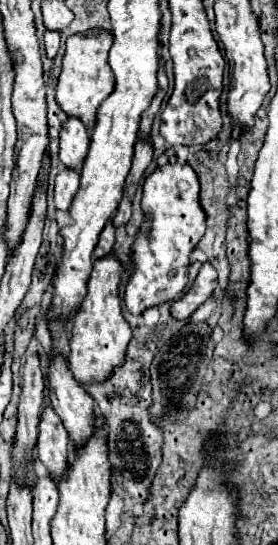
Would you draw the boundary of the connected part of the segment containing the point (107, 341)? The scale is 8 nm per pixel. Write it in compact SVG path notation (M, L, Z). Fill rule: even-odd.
M107 223L99 235L99 243L93 253L97 261L93 263L93 271L87 281L87 297L85 297L79 313L75 313L75 317L73 317L69 369L73 371L73 377L81 385L107 381L113 375L113 371L121 363L125 363L127 343L131 339L131 327L121 313L121 301L119 301L119 279L121 279L123 267L113 255L109 255L113 251L113 245L115 245L115 227L111 223Z

